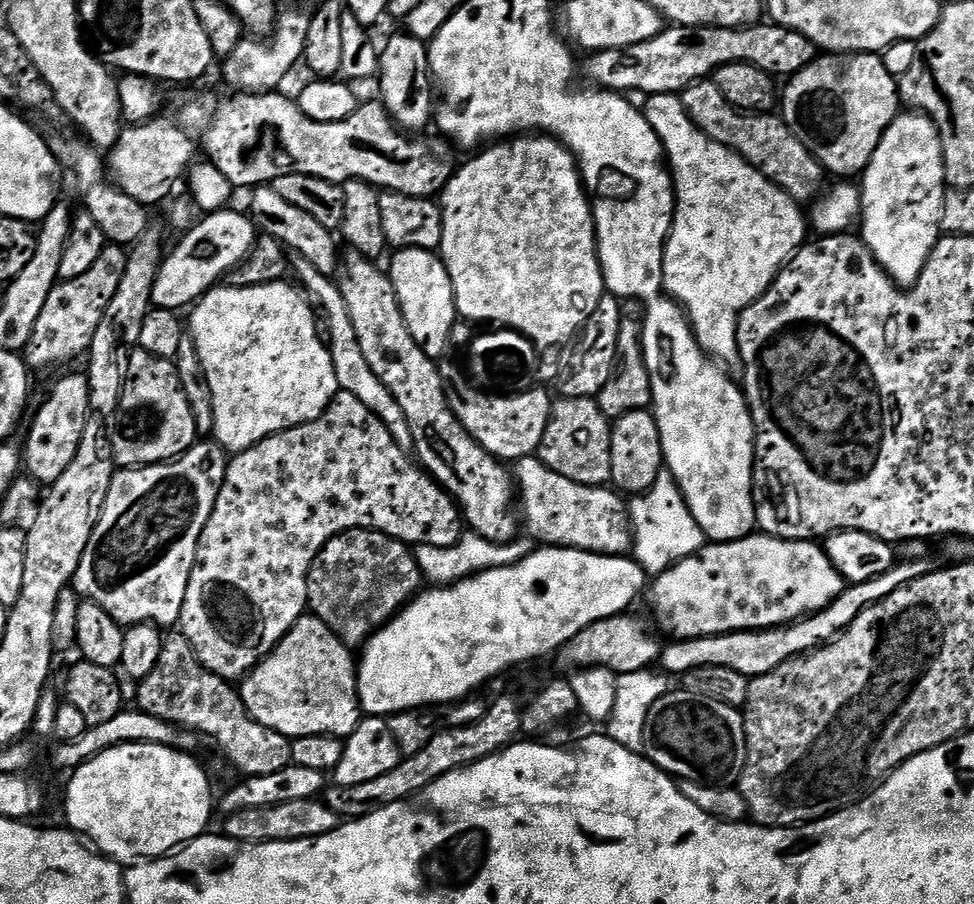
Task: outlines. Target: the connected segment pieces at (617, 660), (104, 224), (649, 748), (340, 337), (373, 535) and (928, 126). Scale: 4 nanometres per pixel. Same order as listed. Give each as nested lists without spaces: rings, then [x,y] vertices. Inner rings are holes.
[[[621,614],[602,618],[602,622],[594,622],[586,626],[586,630],[574,634],[574,638],[570,638],[570,642],[566,642],[558,653],[561,666],[572,668],[571,670],[605,668],[617,676],[651,669],[660,659],[661,637],[649,621],[648,625],[642,617],[632,615]]]
[[[56,132],[53,136],[47,137],[48,149],[54,154],[54,158],[64,167],[76,175],[76,180],[80,183],[80,192],[84,195],[83,211],[98,222],[105,241],[108,244],[118,244],[121,246],[131,246],[150,226],[148,220],[149,209],[142,202],[138,202],[130,194],[126,194],[121,188],[116,187],[115,183],[106,175],[106,160],[103,155],[92,157],[84,156],[83,139],[76,137],[63,136]]]
[[[683,690],[669,691],[646,714],[643,755],[677,781],[693,780],[715,788],[739,785],[748,757],[741,709],[699,700]]]
[[[298,254],[291,257],[290,266],[294,271],[294,276],[296,272],[297,278],[301,280],[299,283],[306,289],[307,295],[317,305],[320,303],[324,307],[325,314],[328,315],[326,343],[328,352],[332,355],[334,374],[340,383],[340,391],[352,392],[354,398],[358,398],[358,402],[362,402],[374,414],[378,414],[378,418],[382,418],[382,422],[390,430],[390,434],[394,438],[394,442],[398,442],[398,446],[402,446],[406,450],[411,449],[412,435],[410,426],[406,422],[406,414],[402,414],[402,406],[398,406],[394,394],[390,394],[390,390],[386,390],[386,386],[382,386],[382,382],[378,382],[370,362],[366,362],[366,358],[362,354],[362,346],[358,346],[358,334],[354,334],[354,322],[350,322],[350,314],[346,310],[346,302],[340,293],[339,283],[335,279],[318,274],[318,270],[314,270],[314,266],[310,266],[310,262],[306,262],[306,258],[302,258]]]
[[[352,528],[330,538],[314,558],[308,571],[308,608],[346,647],[356,650],[413,600],[424,583],[409,545],[372,528]]]
[[[915,110],[897,115],[896,120],[886,130],[886,134],[882,134],[882,142],[878,142],[878,150],[874,150],[874,158],[870,158],[868,168],[862,173],[863,180],[864,184],[859,185],[859,235],[889,279],[907,290],[918,282],[934,246],[942,235],[940,223],[944,209],[946,170],[942,158],[940,132],[935,122],[923,112]]]

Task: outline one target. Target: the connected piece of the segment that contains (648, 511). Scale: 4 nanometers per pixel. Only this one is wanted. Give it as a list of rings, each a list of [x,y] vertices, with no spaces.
[[[667,470],[661,472],[649,492],[631,497],[628,517],[632,520],[634,558],[643,566],[649,577],[655,578],[678,561],[693,556],[706,543],[705,534],[698,526],[698,522],[694,522],[694,514],[690,514],[690,506],[680,493],[676,479]]]

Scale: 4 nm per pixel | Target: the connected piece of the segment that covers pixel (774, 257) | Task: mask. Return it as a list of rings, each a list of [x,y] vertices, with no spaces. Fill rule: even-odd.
[[[658,94],[657,96],[648,96],[645,101],[645,104],[642,104],[644,117],[646,122],[650,122],[650,126],[654,126],[654,130],[662,142],[666,164],[672,174],[672,183],[676,186],[676,209],[672,215],[672,229],[664,242],[663,291],[684,309],[684,315],[688,317],[688,322],[692,325],[692,332],[696,336],[696,341],[700,343],[700,347],[709,356],[719,361],[721,365],[727,366],[729,369],[739,369],[741,367],[740,347],[738,346],[738,322],[740,316],[755,300],[762,298],[762,294],[766,294],[766,290],[776,281],[776,276],[782,271],[784,265],[795,256],[799,248],[804,247],[806,243],[806,237],[804,237],[804,224],[806,228],[805,213],[803,216],[800,213],[801,205],[793,200],[790,194],[783,192],[773,180],[768,180],[762,175],[753,164],[743,160],[734,150],[730,150],[726,146],[711,140],[702,130],[698,130],[698,126],[694,126],[694,122],[690,118],[690,114],[686,114],[684,101],[679,95]]]

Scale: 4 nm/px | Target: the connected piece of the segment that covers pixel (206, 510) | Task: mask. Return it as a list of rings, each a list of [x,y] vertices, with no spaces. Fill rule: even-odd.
[[[197,442],[189,452],[169,460],[167,464],[120,468],[110,482],[110,494],[106,494],[94,534],[90,534],[86,554],[82,554],[82,562],[78,562],[74,581],[76,595],[102,606],[102,610],[106,610],[106,614],[122,626],[155,624],[161,630],[168,630],[179,625],[182,602],[186,602],[186,586],[190,586],[190,574],[194,570],[202,530],[222,490],[229,459],[229,453],[222,445]]]

